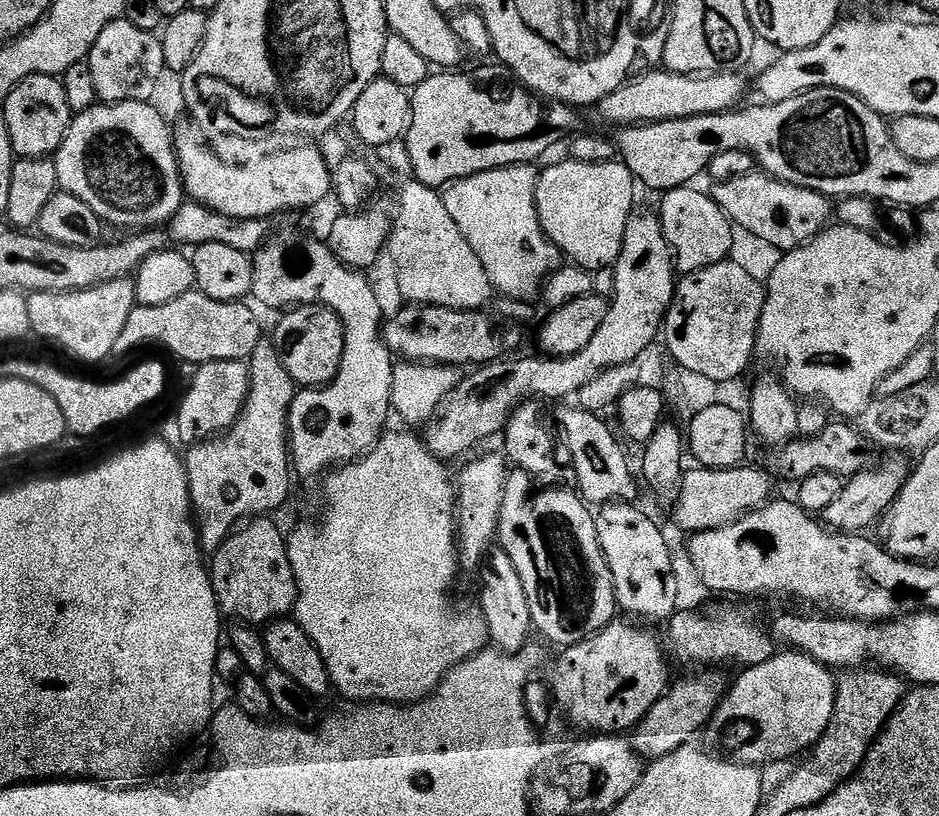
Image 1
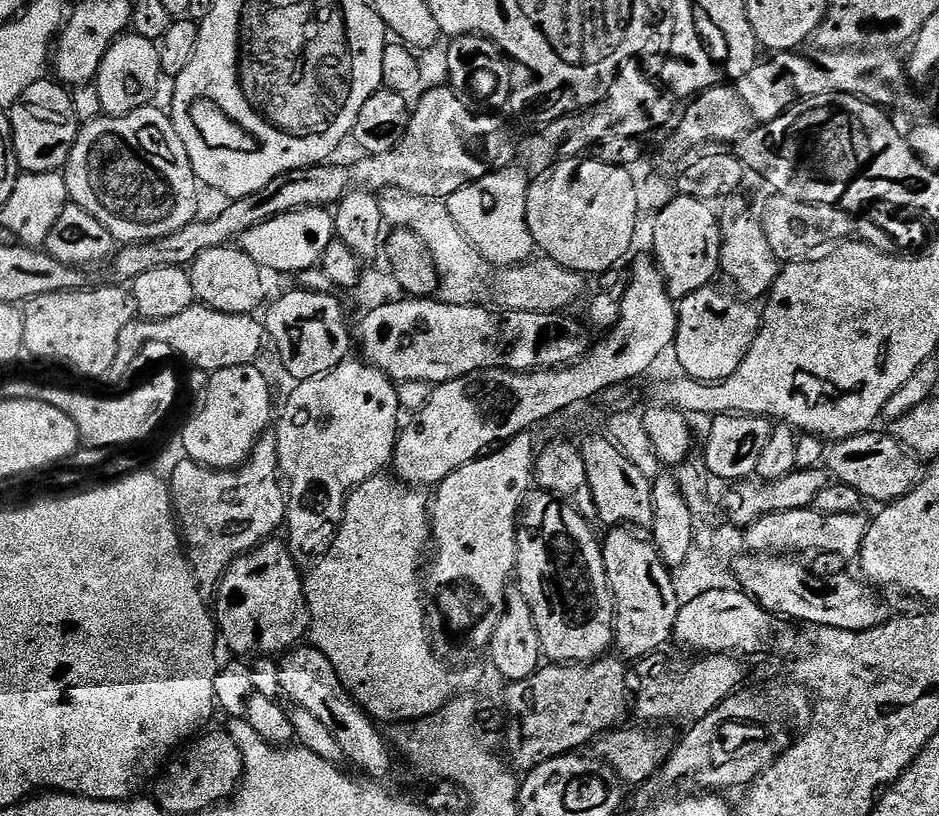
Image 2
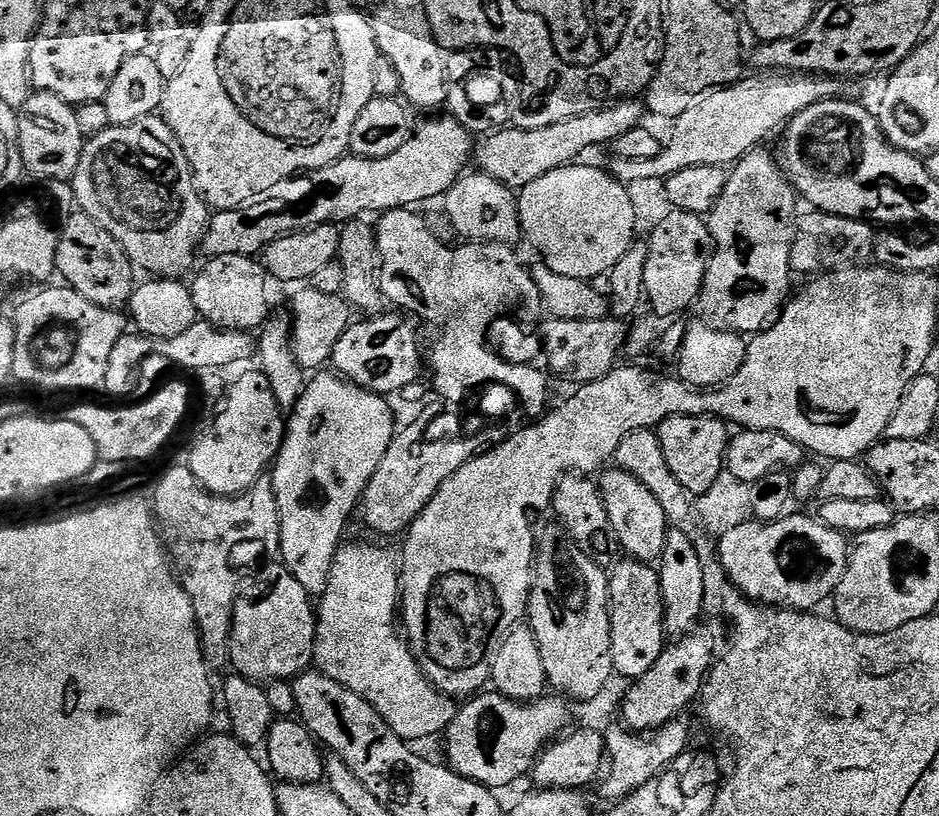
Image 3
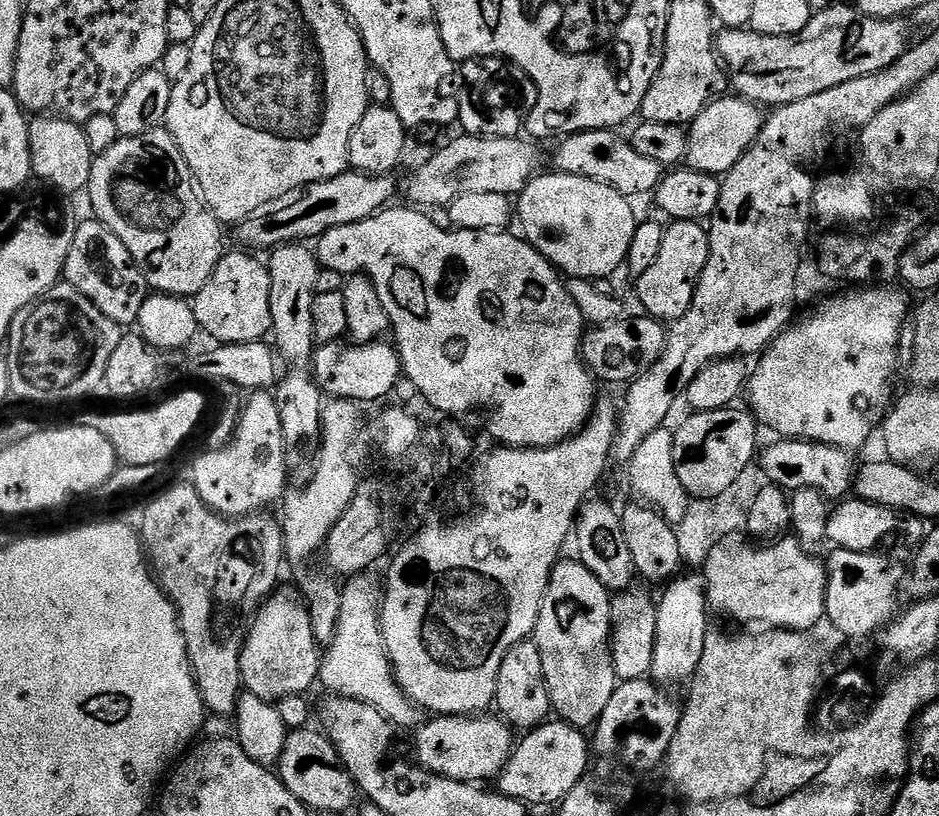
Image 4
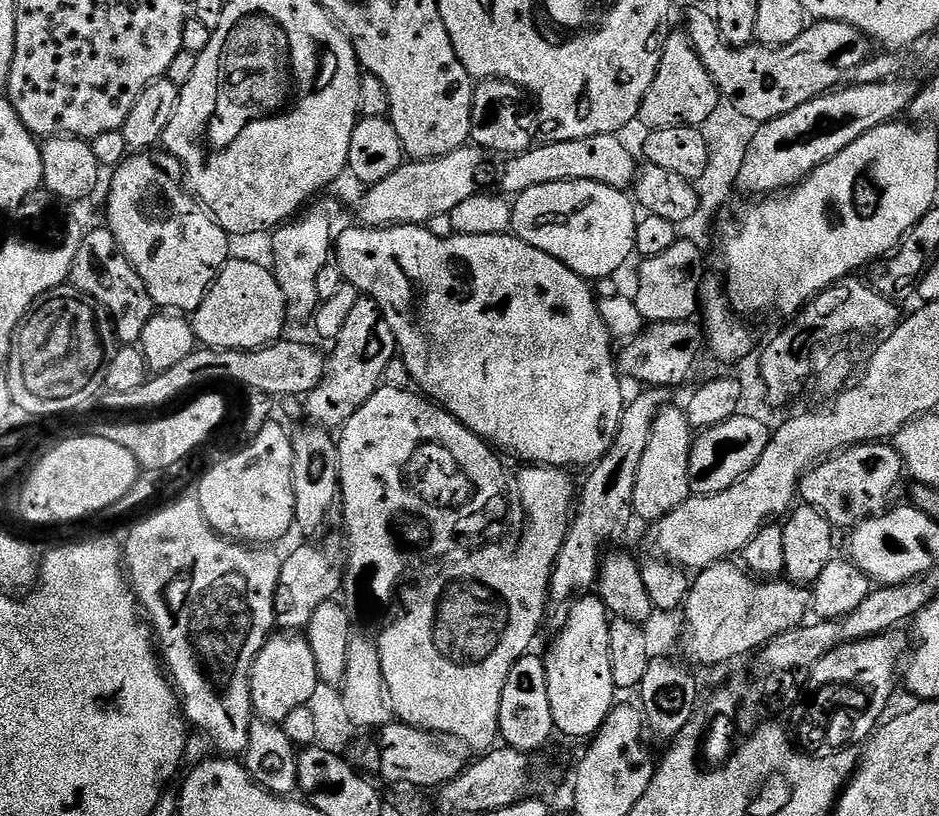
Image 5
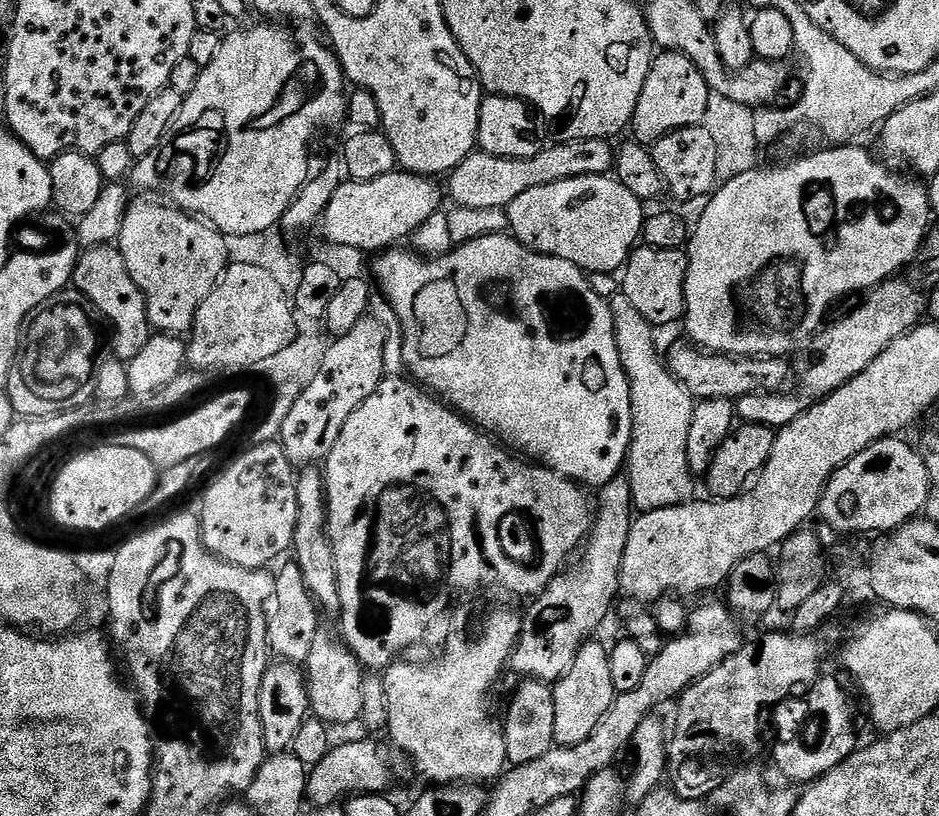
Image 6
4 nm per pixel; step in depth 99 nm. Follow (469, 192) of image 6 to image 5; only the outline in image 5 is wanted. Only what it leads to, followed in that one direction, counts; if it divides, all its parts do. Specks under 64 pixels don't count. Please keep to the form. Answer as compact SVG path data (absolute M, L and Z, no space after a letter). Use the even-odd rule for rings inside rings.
M613 134L578 138L566 142L554 142L549 139L545 144L537 143L528 151L517 152L509 159L512 161L505 166L504 173L500 176L499 191L515 198L534 186L567 180L585 180L621 190L631 189L636 179L638 163L636 164L635 158L624 149L620 139L619 135Z

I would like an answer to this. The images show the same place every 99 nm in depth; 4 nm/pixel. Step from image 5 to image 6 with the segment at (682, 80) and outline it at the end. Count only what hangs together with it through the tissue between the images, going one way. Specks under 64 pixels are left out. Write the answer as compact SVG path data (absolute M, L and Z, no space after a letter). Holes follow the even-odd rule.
M661 51L653 59L650 74L646 74L646 86L642 86L642 98L634 110L630 125L635 139L645 146L651 146L662 139L667 132L676 132L679 128L695 128L703 122L706 114L710 89L706 78L681 52Z

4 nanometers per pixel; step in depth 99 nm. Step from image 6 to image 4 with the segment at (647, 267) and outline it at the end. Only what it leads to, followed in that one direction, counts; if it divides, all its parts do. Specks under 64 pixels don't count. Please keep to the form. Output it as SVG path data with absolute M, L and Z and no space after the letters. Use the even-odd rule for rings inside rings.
M678 220L669 223L664 230L662 250L658 250L658 258L646 274L635 281L636 292L640 295L640 304L645 313L652 319L661 322L674 322L690 310L694 302L694 294L698 282L702 278L702 270L706 270L706 262L712 257L708 229L703 223L695 220Z

